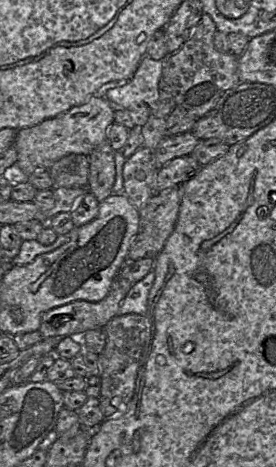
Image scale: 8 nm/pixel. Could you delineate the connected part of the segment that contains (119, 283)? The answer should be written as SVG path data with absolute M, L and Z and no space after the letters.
M116 276L107 296L99 302L75 301L69 304L51 309L42 316L40 333L44 338L49 337L78 337L80 338L86 331L93 329L103 329L105 325L116 315L122 301L132 287L127 279Z

